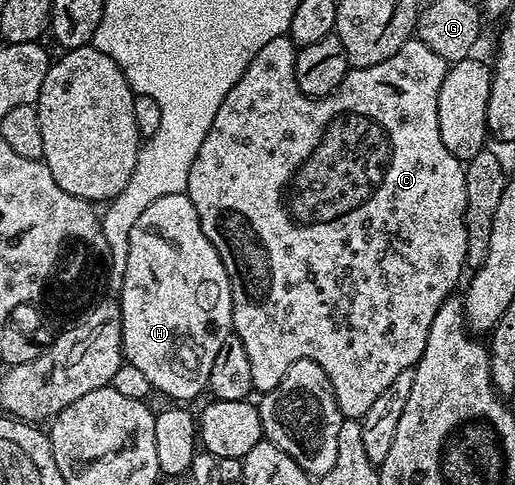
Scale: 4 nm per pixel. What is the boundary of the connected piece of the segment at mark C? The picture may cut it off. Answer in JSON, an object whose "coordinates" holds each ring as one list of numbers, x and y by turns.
{"coordinates":[[284,34,280,37,272,37,272,41,268,41,268,45,264,45,264,49,260,49,260,53,256,53,256,57,252,57,248,69,244,69,244,73,240,77,240,81,236,81,236,85,232,85,228,97,224,97,224,105,220,105,220,109,216,109,216,121,212,121,212,129,208,129,208,133,204,137,204,145,200,145,200,153,196,153,196,161,192,161,192,169,188,173,188,185,185,194,189,195,192,205,196,209,196,217,200,217,200,229,204,229,204,237,208,237,208,241,212,241,216,253,220,253,220,261,224,261,224,269,228,273,228,281,232,289,232,331,244,345,244,353,248,353,248,365,252,367,254,391,265,393,276,389,276,385,280,385,284,373,289,367,296,365,296,361,304,361,305,359,316,361,316,365,320,365,320,369,324,369,324,373,328,373,328,381,332,385,334,396,343,416,347,419,360,421,368,413,368,408,375,403,376,397,380,397,380,393,384,393,384,389,388,389,388,385,392,385,392,381,396,381,396,376,401,371,409,371,418,364,424,353,424,345,428,345,428,329,432,329,432,317,436,317,436,309,440,309,440,305,444,305,444,301,455,294,454,286,457,285,462,271,467,270,466,168,463,160,452,157,452,153,448,153,448,149,444,149,444,141,440,141,440,121,436,117,436,101,440,97,440,85,446,76,448,64,445,59,440,57,440,53,432,53,432,49,428,49,428,45,424,45,424,41,412,37,408,41,404,41,400,50,392,57,388,57,388,61,380,61,380,65,372,65,371,67,353,68,347,71,338,90,322,99,309,99,296,85,296,77,294,76,295,54,294,43,289,34]]}

